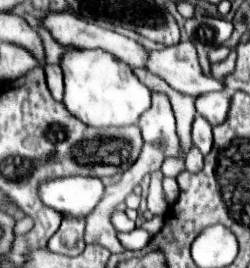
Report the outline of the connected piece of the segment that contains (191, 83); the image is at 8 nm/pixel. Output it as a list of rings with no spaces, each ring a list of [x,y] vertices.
[[[180,42],[160,52],[150,52],[148,70],[164,78],[174,90],[198,98],[206,92],[224,90],[224,80],[208,76],[200,70],[196,48],[192,42]]]

